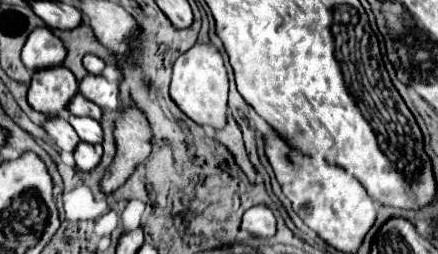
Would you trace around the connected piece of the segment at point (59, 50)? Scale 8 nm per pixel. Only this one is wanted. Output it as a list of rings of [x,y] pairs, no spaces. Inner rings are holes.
[[[47,28],[33,30],[33,34],[29,34],[21,52],[23,64],[33,72],[47,70],[49,66],[61,66],[65,58],[67,58],[67,48]]]

